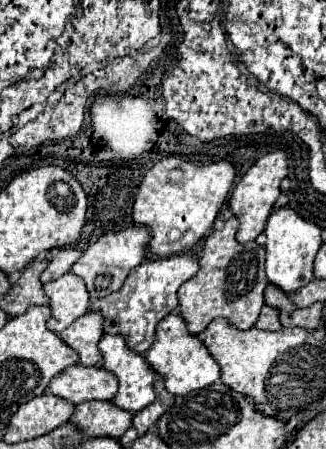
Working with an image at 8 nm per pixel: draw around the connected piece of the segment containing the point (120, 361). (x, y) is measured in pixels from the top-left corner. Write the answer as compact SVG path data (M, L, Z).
M103 335L101 341L99 341L99 349L103 353L103 367L113 371L119 379L119 391L117 395L113 397L113 403L117 403L117 407L121 409L127 409L131 413L137 413L141 409L145 409L151 401L155 401L155 379L157 379L157 373L155 369L151 369L151 365L147 363L145 355L141 353L135 353L123 335Z

